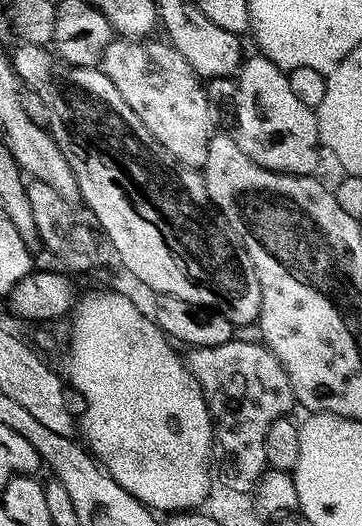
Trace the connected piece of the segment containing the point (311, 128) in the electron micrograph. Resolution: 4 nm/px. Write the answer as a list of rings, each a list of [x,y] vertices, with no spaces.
[[[250,61],[242,64],[236,76],[238,82],[238,139],[236,146],[252,157],[255,168],[282,177],[310,177],[318,167],[318,151],[322,138],[318,132],[315,108],[304,105],[292,91],[290,76],[279,67],[253,67]]]

